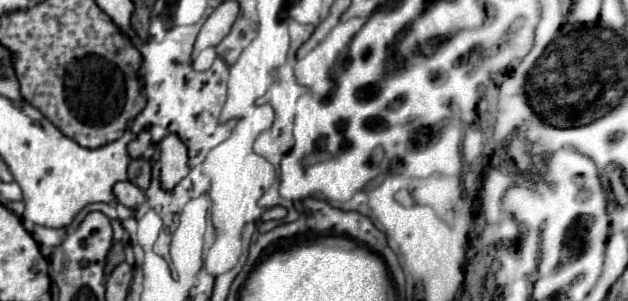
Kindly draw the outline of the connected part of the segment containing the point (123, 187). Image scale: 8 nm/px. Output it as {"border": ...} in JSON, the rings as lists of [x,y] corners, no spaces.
{"border":[[[129,180],[117,182],[117,184],[113,186],[113,192],[115,192],[117,202],[121,202],[121,204],[125,204],[125,206],[129,206],[129,208],[137,208],[137,206],[141,206],[141,204],[145,202],[145,192],[139,190],[139,188],[137,188],[133,182],[129,182]]]}

